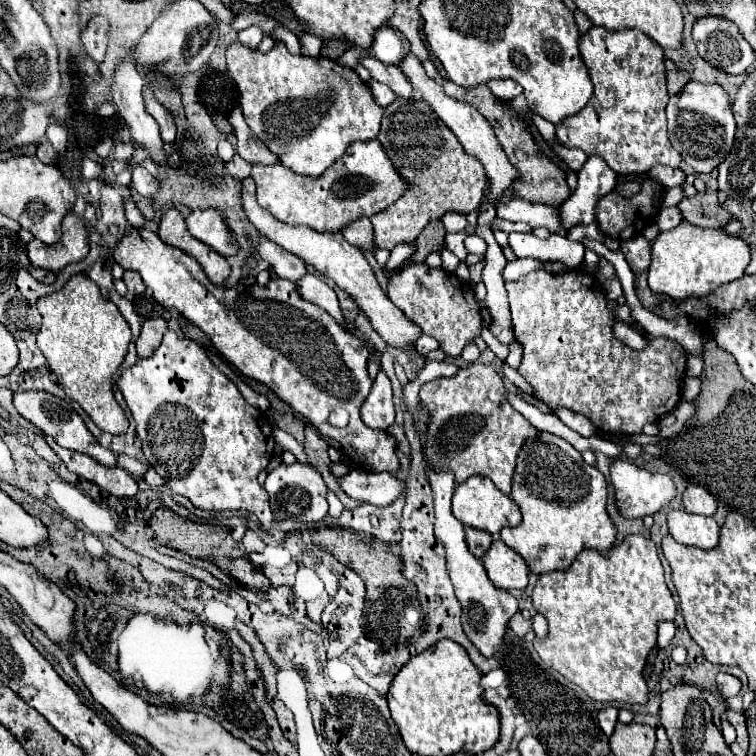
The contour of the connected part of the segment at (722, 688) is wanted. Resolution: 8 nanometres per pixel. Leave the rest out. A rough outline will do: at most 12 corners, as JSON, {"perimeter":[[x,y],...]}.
{"perimeter":[[717,674],[723,698],[739,694],[741,682],[731,674]]}

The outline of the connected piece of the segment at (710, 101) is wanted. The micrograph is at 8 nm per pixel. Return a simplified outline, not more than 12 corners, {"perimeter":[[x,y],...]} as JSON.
{"perimeter":[[687,82],[667,104],[669,140],[697,174],[733,148],[717,84]]}

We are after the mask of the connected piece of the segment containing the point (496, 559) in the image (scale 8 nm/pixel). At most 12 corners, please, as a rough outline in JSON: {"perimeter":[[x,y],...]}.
{"perimeter":[[495,536],[483,556],[489,580],[501,590],[523,590],[529,568]]}

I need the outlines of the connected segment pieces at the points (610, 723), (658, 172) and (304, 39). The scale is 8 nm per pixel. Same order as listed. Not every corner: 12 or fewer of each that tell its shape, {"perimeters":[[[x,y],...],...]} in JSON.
{"perimeters":[[[613,706],[599,710],[597,720],[605,736],[613,734],[617,712]],[[655,166],[649,176],[663,188],[681,186],[681,168]],[[301,34],[301,54],[319,56],[321,44],[315,36]]]}

